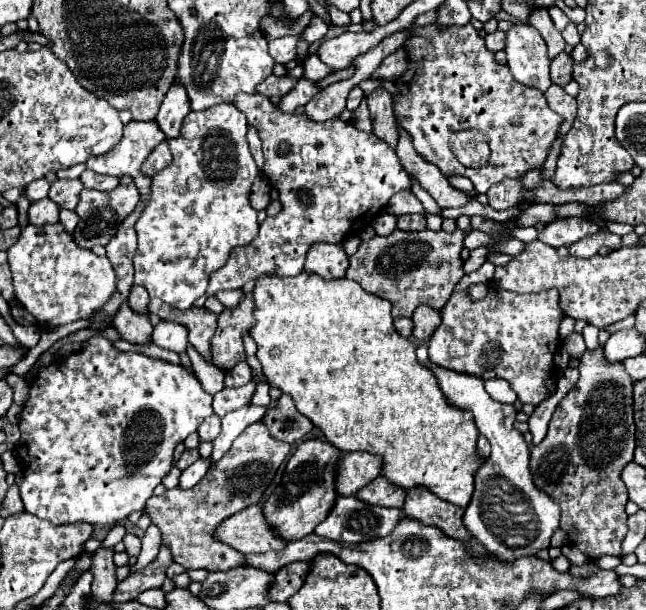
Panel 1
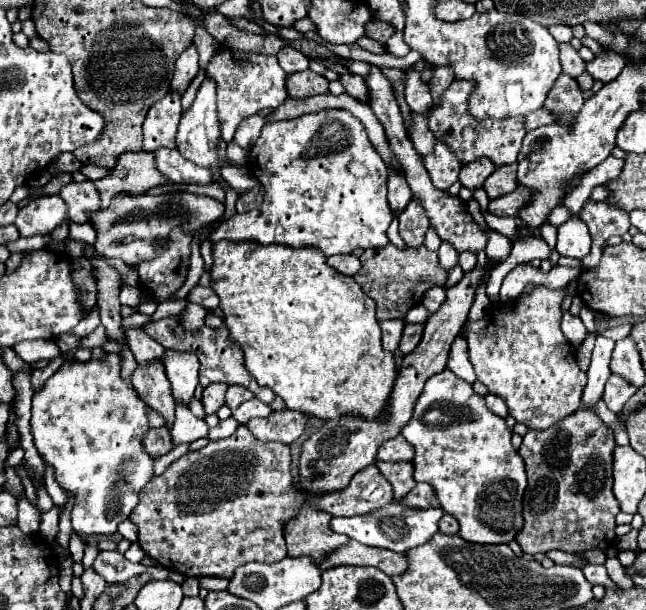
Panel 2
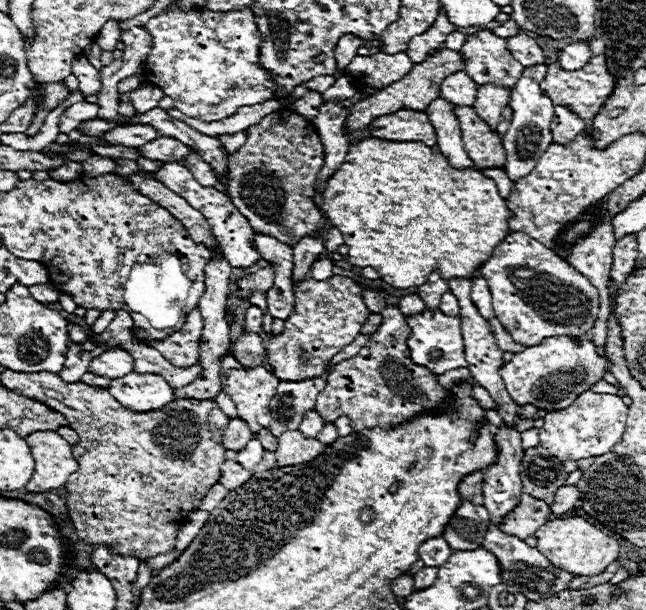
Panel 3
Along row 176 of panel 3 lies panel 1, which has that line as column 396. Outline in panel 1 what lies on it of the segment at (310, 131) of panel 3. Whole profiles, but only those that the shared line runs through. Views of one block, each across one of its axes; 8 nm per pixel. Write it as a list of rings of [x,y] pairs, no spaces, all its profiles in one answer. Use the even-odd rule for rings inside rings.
[[[394,230],[390,236],[374,236],[368,242],[358,246],[358,252],[350,256],[350,266],[346,278],[358,282],[366,292],[382,296],[392,302],[392,316],[412,316],[420,304],[428,304],[440,310],[454,286],[462,280],[462,258],[460,250],[466,232],[456,230],[452,234],[440,230],[422,230],[422,232],[402,232]]]

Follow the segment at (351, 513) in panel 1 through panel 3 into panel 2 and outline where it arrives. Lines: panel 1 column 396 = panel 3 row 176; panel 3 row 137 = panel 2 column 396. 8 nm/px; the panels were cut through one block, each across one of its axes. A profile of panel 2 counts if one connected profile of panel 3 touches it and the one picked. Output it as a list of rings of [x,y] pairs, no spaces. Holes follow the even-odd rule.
[[[390,502],[388,506],[362,514],[362,516],[348,516],[348,518],[332,518],[330,528],[334,532],[346,534],[356,542],[362,542],[366,546],[376,546],[376,548],[386,548],[394,552],[406,552],[412,550],[414,546],[426,544],[436,532],[438,532],[438,522],[442,518],[440,508],[428,508],[428,510],[416,510],[408,508],[398,502]]]

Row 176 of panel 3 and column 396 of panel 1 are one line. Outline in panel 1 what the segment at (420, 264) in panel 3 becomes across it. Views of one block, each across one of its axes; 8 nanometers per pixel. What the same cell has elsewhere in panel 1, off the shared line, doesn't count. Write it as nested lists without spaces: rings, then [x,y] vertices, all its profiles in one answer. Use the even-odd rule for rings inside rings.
[[[298,274],[298,278],[258,278],[256,280],[256,288],[254,288],[254,302],[256,302],[256,310],[254,310],[254,318],[256,318],[256,326],[252,328],[252,338],[258,344],[258,360],[262,364],[262,370],[270,382],[270,386],[280,388],[284,394],[292,396],[296,402],[296,408],[314,424],[318,426],[324,436],[328,438],[328,442],[332,446],[336,446],[342,452],[354,452],[354,450],[364,450],[370,454],[378,454],[382,456],[382,476],[392,482],[394,486],[402,488],[402,490],[410,490],[416,486],[424,486],[428,488],[432,494],[436,494],[438,498],[462,506],[466,508],[470,504],[470,498],[474,494],[474,474],[478,472],[478,468],[486,462],[478,450],[476,450],[476,440],[478,440],[478,428],[474,426],[474,418],[470,414],[470,410],[462,410],[452,406],[450,402],[446,402],[446,396],[442,394],[436,376],[426,370],[426,366],[422,366],[416,360],[416,352],[414,352],[414,344],[408,338],[402,338],[396,328],[394,328],[394,320],[392,320],[392,304],[380,296],[368,294],[366,290],[362,290],[362,286],[358,286],[356,282],[350,282],[346,278],[334,280],[334,282],[326,282],[318,276],[308,276],[308,274]]]

